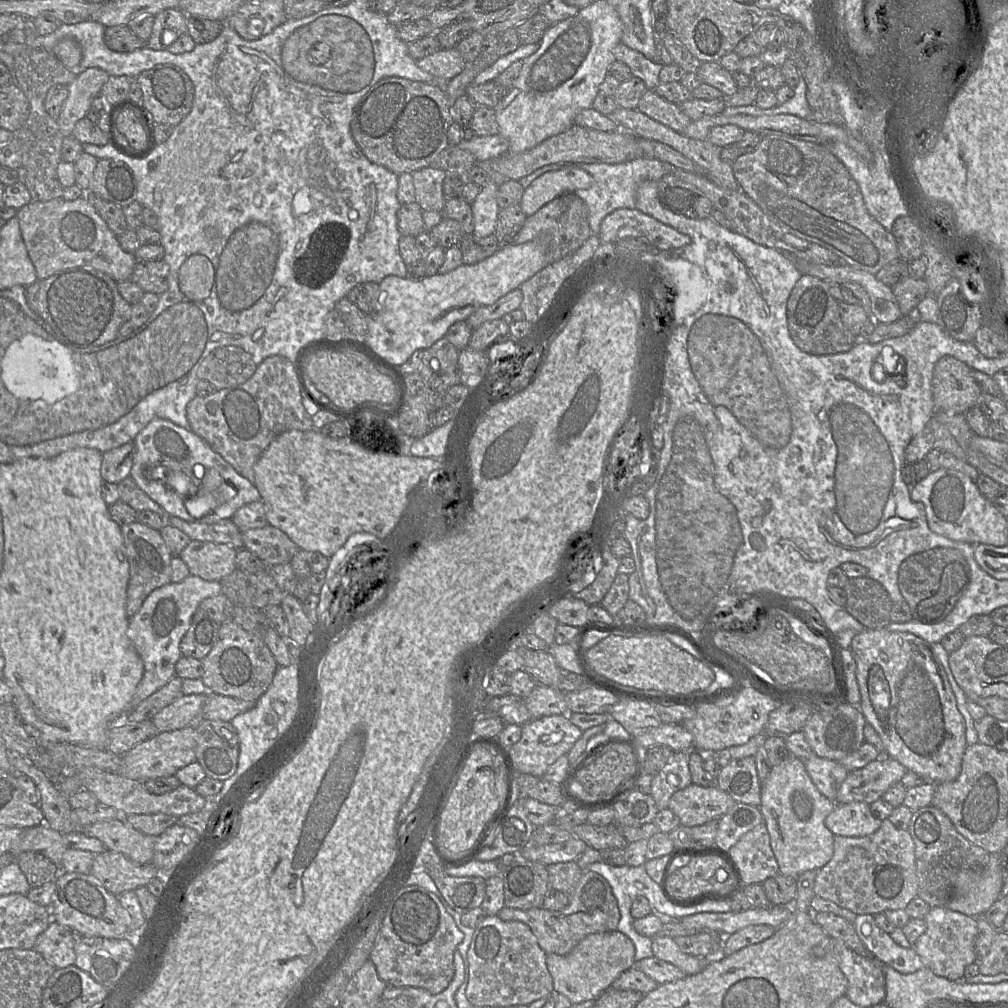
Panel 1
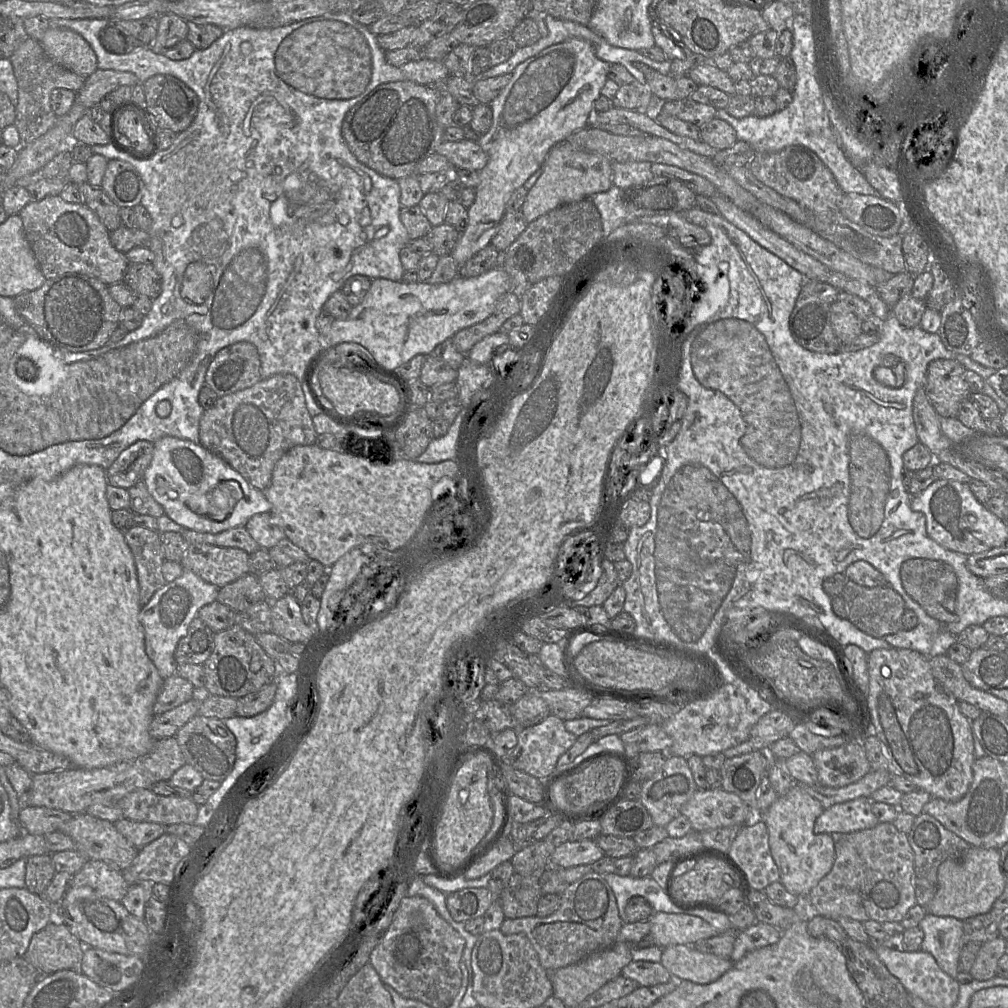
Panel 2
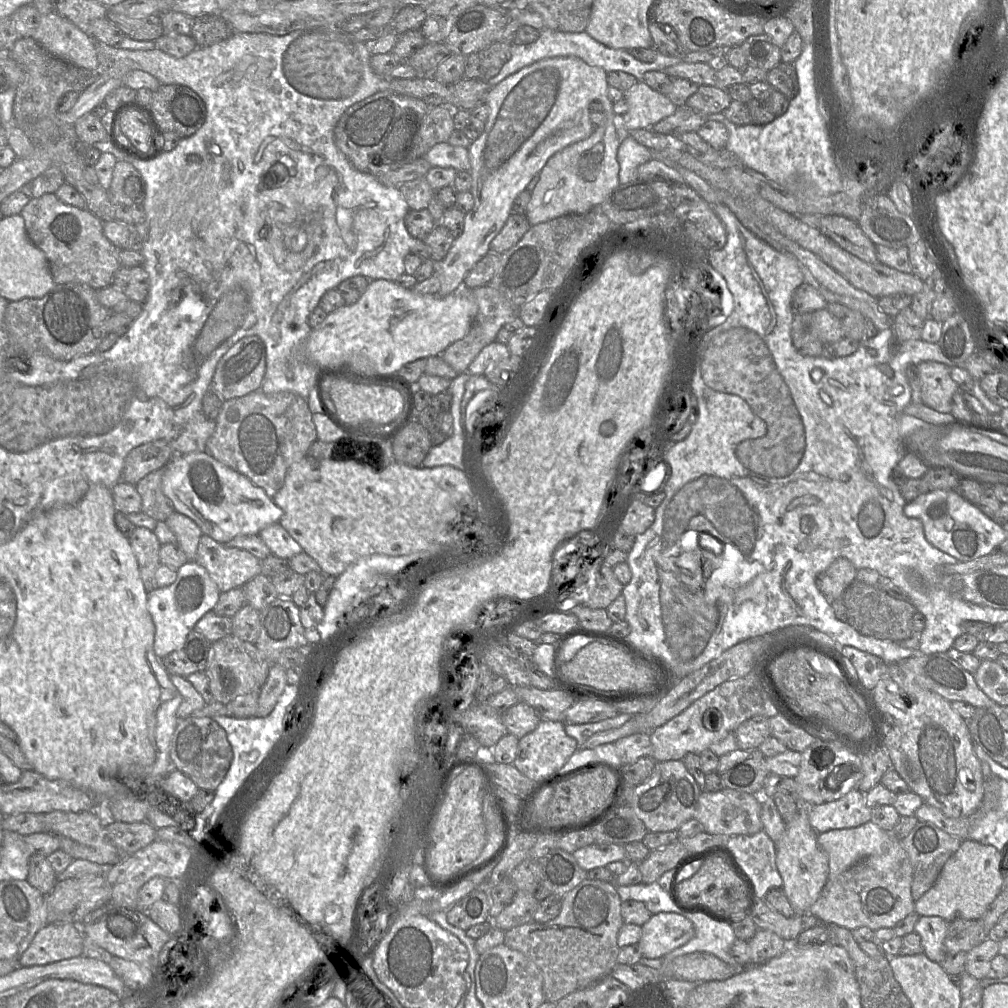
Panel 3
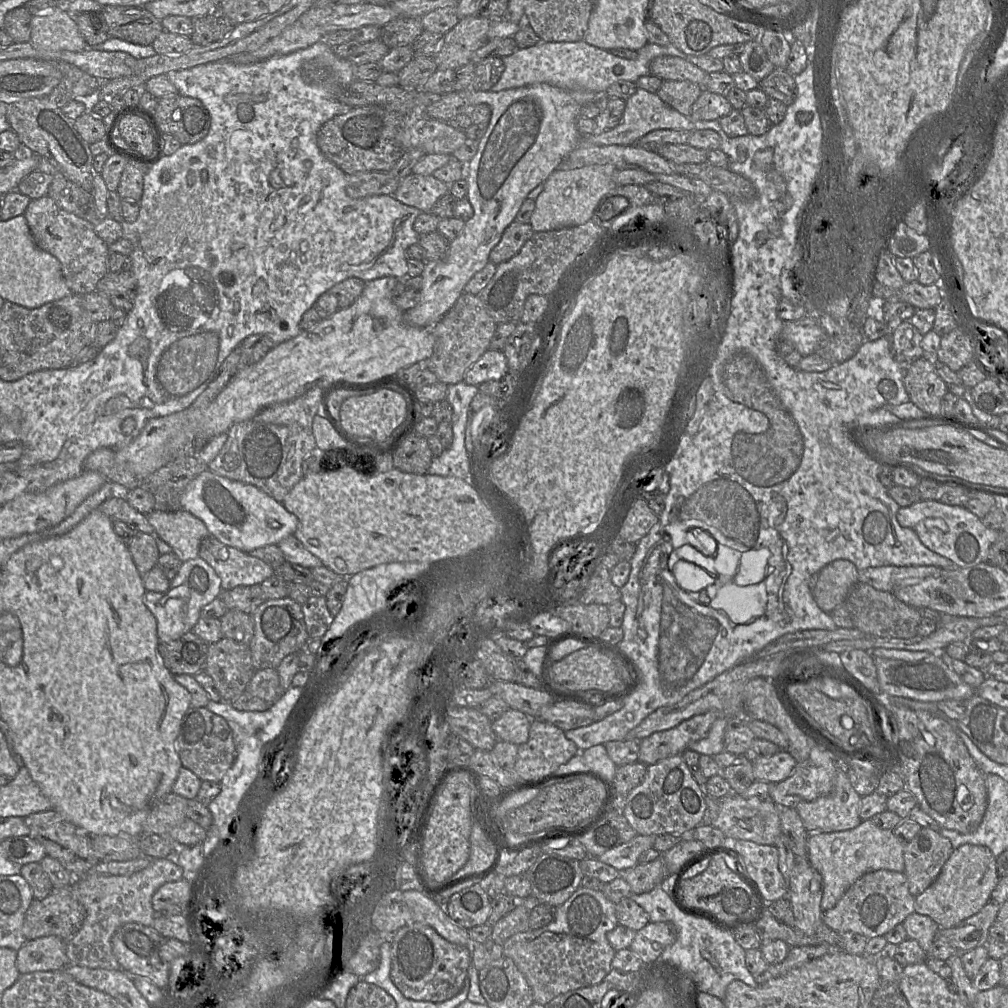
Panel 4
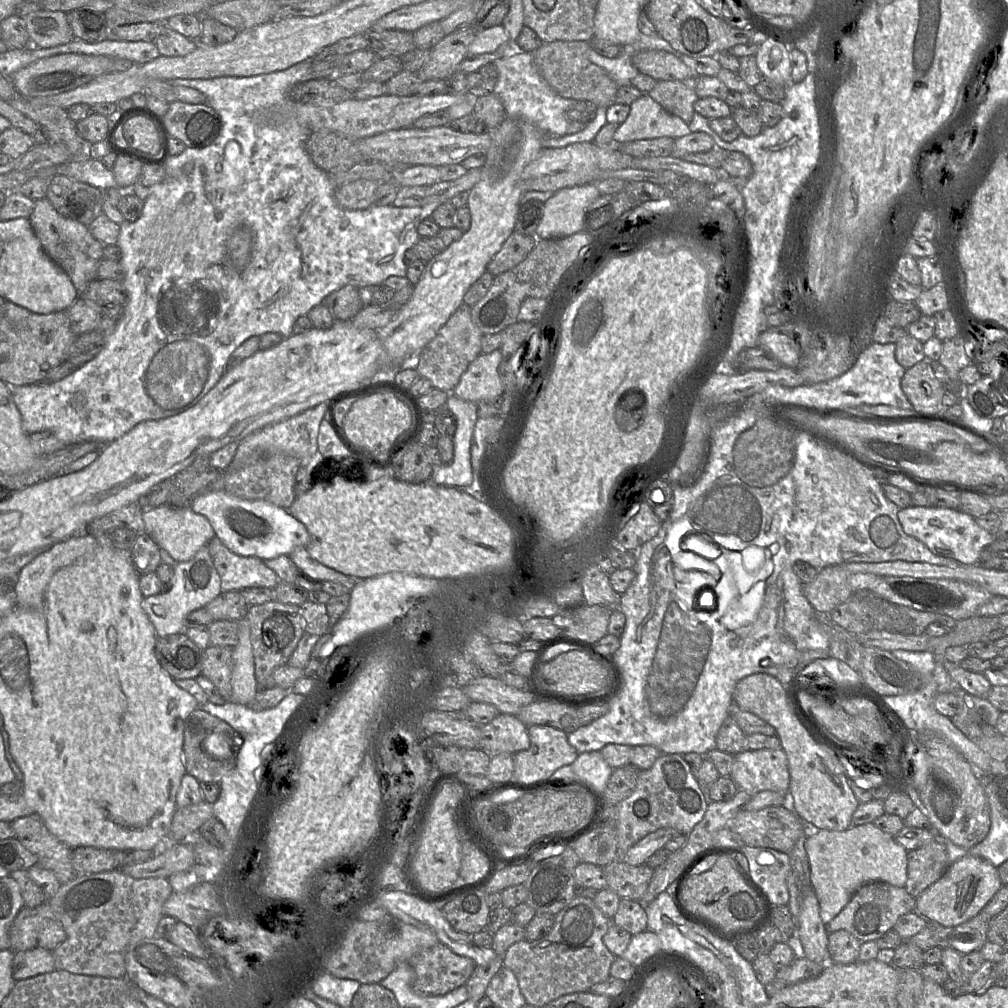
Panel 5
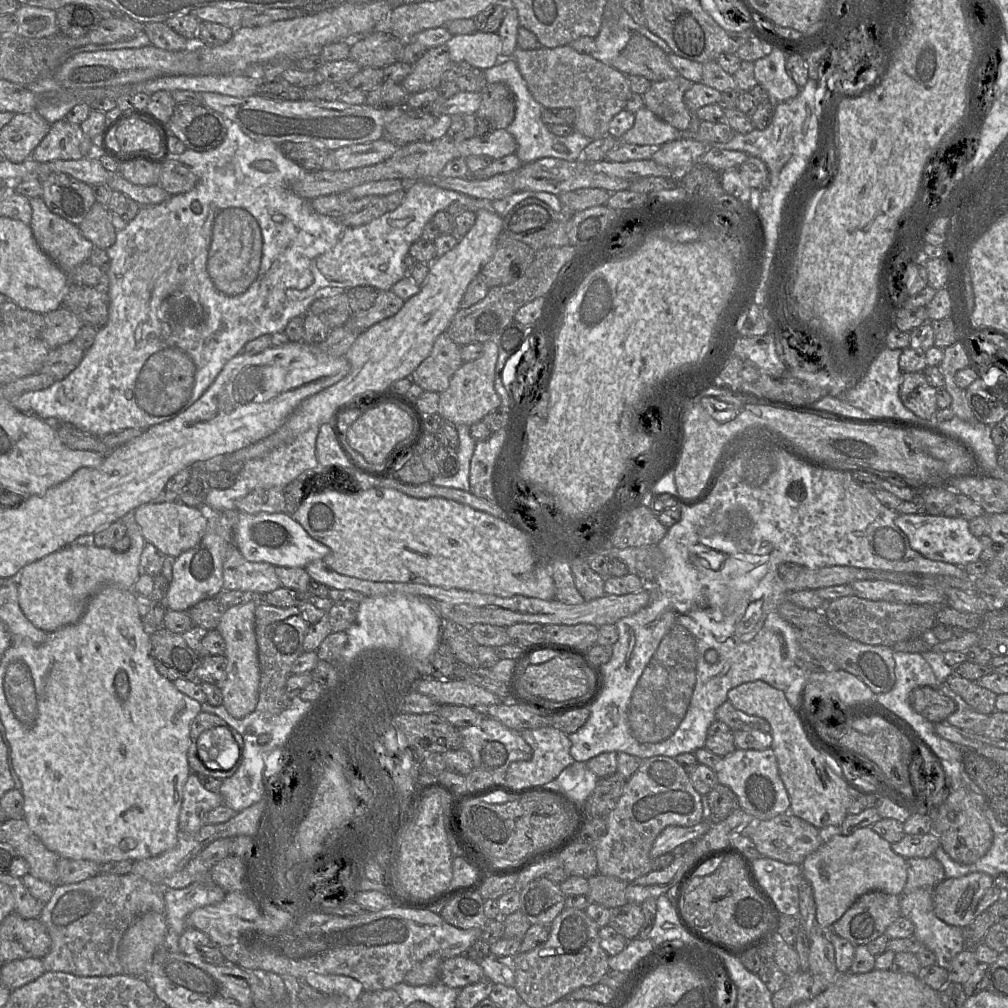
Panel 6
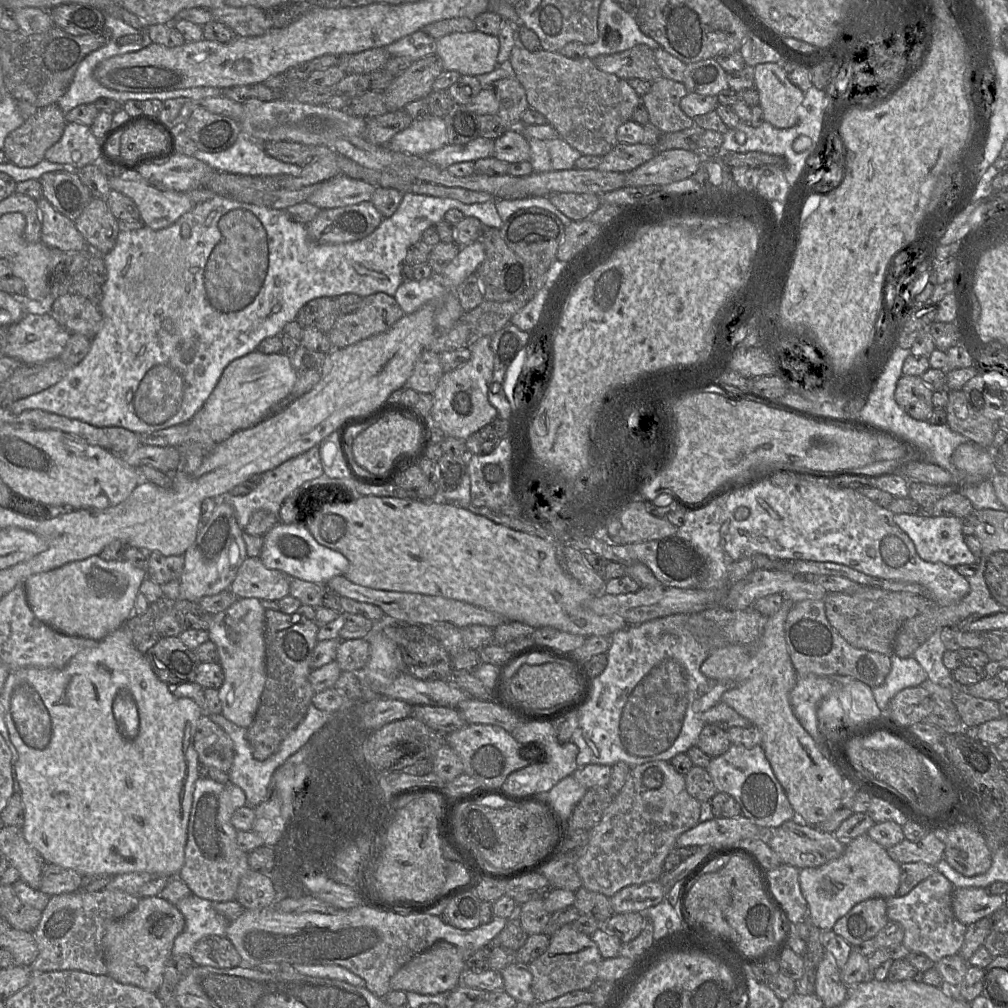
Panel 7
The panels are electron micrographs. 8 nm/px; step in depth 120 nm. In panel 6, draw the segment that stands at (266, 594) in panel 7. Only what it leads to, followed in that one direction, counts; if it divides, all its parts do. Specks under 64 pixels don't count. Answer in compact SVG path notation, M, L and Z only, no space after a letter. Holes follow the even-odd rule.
M232 542L228 543L223 562L223 590L247 591L259 597L281 586L273 565L248 561Z

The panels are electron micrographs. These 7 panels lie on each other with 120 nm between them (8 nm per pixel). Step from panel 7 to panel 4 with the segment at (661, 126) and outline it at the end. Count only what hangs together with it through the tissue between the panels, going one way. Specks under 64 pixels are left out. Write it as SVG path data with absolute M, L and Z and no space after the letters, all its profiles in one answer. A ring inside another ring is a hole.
M663 81L656 94L669 107L690 117L691 107L700 96L703 87L690 81Z

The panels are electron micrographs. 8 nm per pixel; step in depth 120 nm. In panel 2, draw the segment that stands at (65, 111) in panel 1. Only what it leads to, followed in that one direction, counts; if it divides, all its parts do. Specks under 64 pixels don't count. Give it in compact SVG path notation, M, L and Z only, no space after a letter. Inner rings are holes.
M98 69L86 78L83 87L76 92L75 103L89 109L118 87L133 87L138 83L138 78L130 72Z

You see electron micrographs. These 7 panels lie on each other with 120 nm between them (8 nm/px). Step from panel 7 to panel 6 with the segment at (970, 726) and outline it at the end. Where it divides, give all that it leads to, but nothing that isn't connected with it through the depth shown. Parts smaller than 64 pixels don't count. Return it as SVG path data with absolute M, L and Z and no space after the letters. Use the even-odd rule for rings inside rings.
M956 672L948 676L945 685L962 699L976 712L990 715L995 711L995 702L997 695L979 686L975 681L961 677Z

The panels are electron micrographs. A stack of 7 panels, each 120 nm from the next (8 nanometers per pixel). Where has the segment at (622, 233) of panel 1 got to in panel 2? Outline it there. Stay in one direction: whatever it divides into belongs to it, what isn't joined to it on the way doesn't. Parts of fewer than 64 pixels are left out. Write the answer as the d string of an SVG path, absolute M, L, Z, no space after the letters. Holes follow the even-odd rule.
M681 214L645 216L631 222L653 224L674 231L678 243L686 248L706 246L711 242L709 232L687 221Z

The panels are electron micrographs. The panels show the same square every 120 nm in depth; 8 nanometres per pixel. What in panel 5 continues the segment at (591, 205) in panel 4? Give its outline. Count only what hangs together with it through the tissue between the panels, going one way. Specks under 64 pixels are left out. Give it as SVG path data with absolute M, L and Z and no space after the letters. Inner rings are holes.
M594 183L558 190L544 203L537 239L563 238L583 230L587 207L600 196Z

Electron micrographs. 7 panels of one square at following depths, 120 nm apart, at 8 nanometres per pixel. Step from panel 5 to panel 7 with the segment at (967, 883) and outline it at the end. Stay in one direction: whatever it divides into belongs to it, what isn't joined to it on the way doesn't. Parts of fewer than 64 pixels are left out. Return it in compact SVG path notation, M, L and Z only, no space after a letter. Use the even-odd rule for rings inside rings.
M955 888L952 909L964 925L974 923L1003 907L1003 895L992 895L985 888Z

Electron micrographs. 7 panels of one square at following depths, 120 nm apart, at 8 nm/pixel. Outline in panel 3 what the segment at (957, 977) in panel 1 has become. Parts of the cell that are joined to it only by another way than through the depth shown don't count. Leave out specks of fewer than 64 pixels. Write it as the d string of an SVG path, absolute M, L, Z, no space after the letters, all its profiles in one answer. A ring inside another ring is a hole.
M920 916L914 932L921 937L923 953L936 963L941 963L947 955L944 941L949 922L938 916Z

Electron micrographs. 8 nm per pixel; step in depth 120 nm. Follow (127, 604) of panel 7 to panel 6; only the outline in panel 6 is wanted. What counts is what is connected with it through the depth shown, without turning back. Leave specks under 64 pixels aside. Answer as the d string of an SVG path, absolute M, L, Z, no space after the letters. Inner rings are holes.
M130 511L128 513L126 513L121 519L120 519L123 524L126 527L126 535L129 536L130 541L131 541L131 545L130 548L125 551L125 552L116 552L114 551L112 548L101 548L98 547L94 544L92 544L90 542L90 538L89 540L82 540L82 541L77 541L75 543L72 543L70 545L67 545L66 547L63 547L57 551L54 551L46 556L44 556L43 558L36 560L34 562L31 562L27 565L25 565L17 574L17 584L18 584L18 601L19 601L19 606L22 610L22 612L24 613L24 615L26 616L26 618L37 628L44 630L47 633L51 633L54 632L64 626L67 625L71 625L76 623L83 615L86 606L89 602L89 600L91 599L92 596L94 596L100 589L107 587L107 586L114 586L120 589L124 589L124 590L133 590L133 586L136 582L136 580L138 579L139 575L140 575L140 570L139 570L139 562L140 562L140 556L141 553L143 551L144 545L146 543L146 540L141 532L141 529L139 527L139 525L137 524L135 518L134 518L134 514L133 511Z

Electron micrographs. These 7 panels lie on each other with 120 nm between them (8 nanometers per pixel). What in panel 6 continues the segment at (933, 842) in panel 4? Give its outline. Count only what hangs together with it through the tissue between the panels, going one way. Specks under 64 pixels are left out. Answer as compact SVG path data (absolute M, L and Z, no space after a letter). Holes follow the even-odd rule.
M934 857L906 859L907 880L903 895L921 887L935 887L945 878L942 864Z

